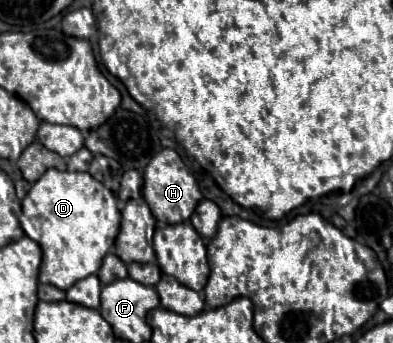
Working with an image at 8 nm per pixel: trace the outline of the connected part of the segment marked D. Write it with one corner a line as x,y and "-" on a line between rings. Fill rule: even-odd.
56,168
46,170
42,178
34,182
30,192
22,200
21,206
20,225
25,235
37,242
42,250
40,282
52,284
60,290
68,290
74,282
98,272
104,256
114,246
122,220
116,196
102,182
94,180
88,172
68,172
68,170
62,172

